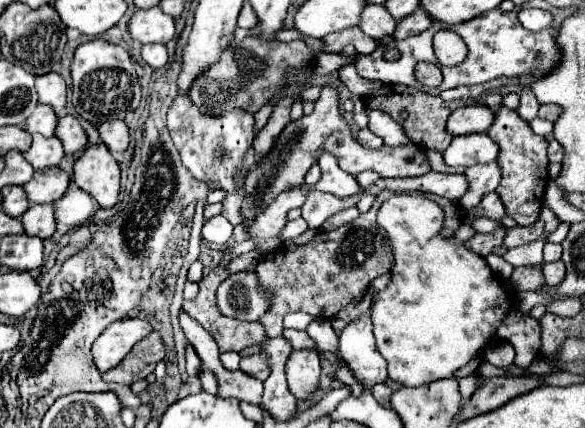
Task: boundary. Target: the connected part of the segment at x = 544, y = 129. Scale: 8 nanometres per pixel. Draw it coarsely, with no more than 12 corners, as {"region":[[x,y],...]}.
{"region":[[539,117],[529,123],[535,135],[549,135],[553,123],[543,121]]}

